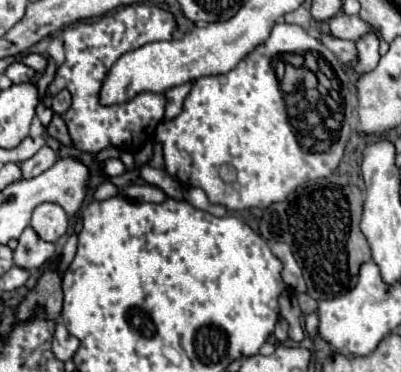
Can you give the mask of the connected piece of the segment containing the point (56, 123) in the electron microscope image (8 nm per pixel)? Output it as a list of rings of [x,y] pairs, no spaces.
[[[53,116],[53,120],[51,120],[51,124],[49,124],[49,128],[47,128],[47,134],[51,136],[51,138],[55,138],[59,144],[63,144],[63,146],[73,146],[73,142],[71,142],[71,136],[69,136],[69,132],[67,132],[67,126],[65,126],[65,122],[63,122],[63,118],[61,116]]]

